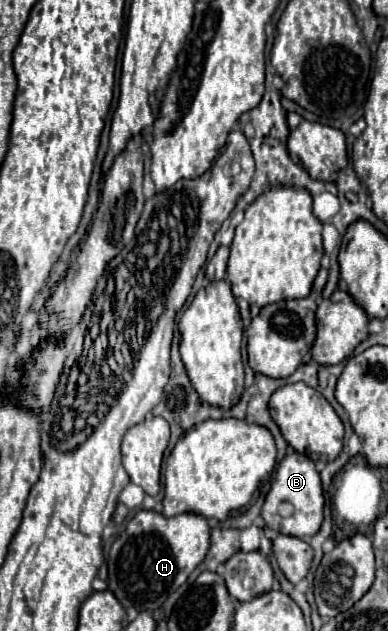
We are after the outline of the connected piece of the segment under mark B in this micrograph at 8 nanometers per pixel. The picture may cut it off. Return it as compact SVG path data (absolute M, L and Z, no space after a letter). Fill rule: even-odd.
M300 453L286 455L276 469L276 477L272 481L272 487L270 487L264 507L262 507L262 519L264 519L266 527L270 527L276 533L284 533L284 535L312 537L314 533L318 533L318 529L322 525L322 519L324 519L322 511L324 511L324 495L322 495L320 475L314 469L314 461ZM280 503L290 503L294 507L294 513L290 517L282 517L278 513Z

